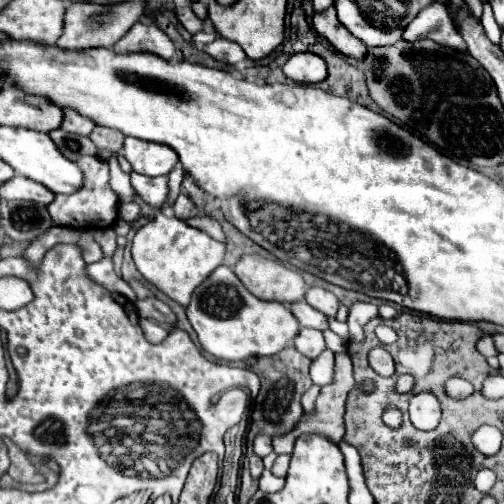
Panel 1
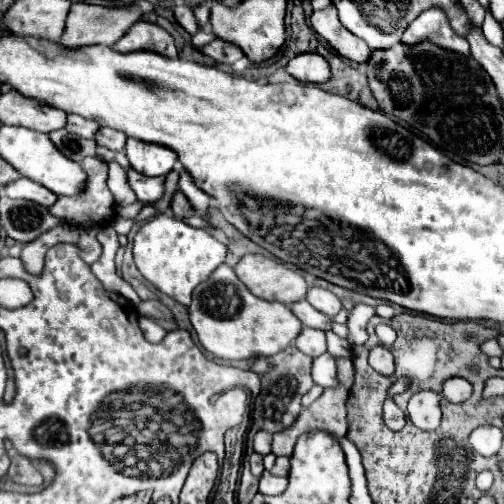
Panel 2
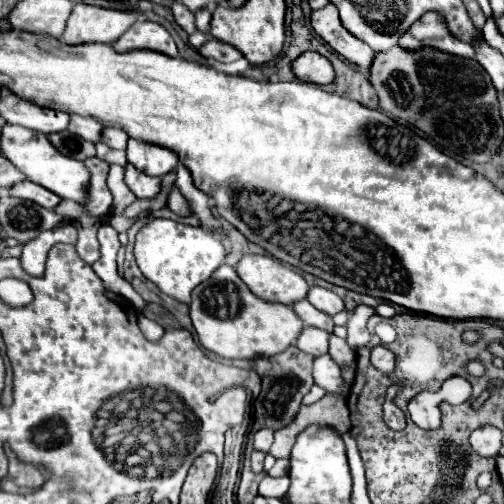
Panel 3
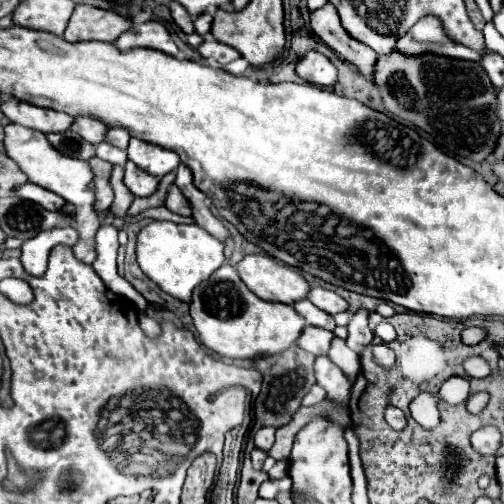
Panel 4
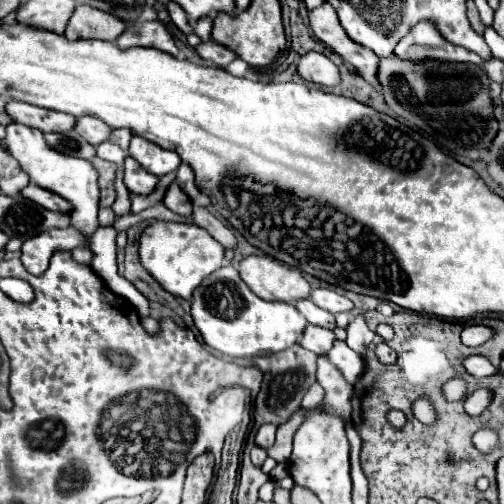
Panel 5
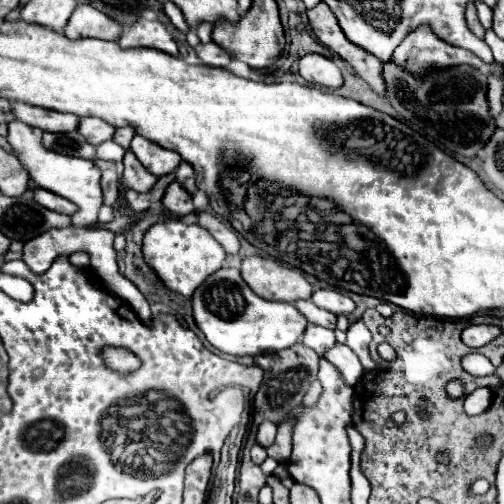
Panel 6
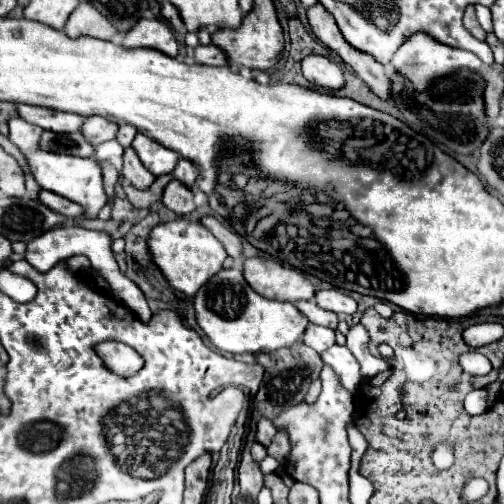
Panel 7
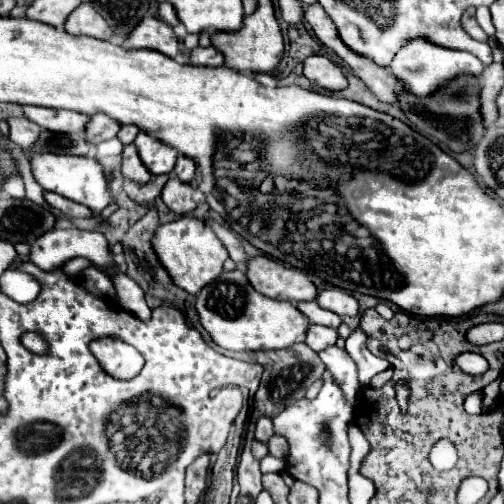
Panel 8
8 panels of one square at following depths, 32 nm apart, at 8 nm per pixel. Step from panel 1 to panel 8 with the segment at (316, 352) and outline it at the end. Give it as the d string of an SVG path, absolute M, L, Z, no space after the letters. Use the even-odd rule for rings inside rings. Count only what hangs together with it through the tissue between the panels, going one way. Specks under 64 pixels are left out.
M310 326L306 332L306 338L304 338L304 342L316 352L322 352L324 348L334 346L336 340L338 340L338 332L334 328L326 328L326 326Z

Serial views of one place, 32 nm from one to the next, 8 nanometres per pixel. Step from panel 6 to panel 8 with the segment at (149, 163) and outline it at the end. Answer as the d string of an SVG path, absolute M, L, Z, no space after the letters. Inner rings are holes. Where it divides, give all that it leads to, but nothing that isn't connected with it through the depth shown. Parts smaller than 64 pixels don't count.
M140 132L134 140L138 154L144 162L144 166L152 172L152 174L170 174L174 164L176 164L176 148L164 144L162 140L156 140L154 136Z

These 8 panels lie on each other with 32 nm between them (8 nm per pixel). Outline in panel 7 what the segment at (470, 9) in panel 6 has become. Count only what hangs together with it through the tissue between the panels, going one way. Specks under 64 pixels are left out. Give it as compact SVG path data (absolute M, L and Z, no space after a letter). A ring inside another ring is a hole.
M468 6L466 8L466 12L464 12L464 28L474 36L474 38L478 38L478 40L486 40L486 32L482 30L482 26L478 24L478 20L476 20L476 14L474 14L474 6Z

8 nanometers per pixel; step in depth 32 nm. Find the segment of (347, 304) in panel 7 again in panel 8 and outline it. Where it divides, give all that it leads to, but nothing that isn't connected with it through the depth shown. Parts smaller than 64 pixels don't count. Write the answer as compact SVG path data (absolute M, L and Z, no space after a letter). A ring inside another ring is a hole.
M328 288L328 290L322 290L316 298L316 302L326 308L326 310L332 310L336 312L338 316L356 316L358 314L358 300L348 294L346 290L340 290L340 288Z

